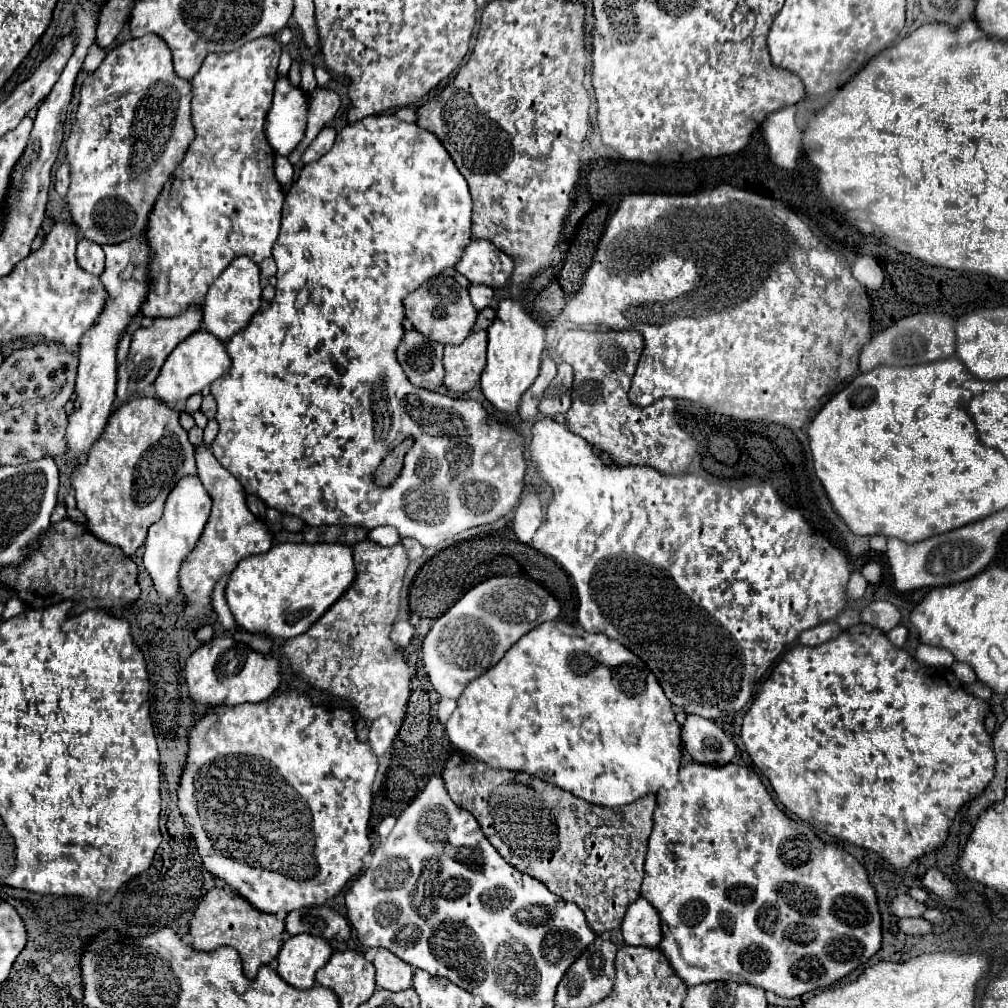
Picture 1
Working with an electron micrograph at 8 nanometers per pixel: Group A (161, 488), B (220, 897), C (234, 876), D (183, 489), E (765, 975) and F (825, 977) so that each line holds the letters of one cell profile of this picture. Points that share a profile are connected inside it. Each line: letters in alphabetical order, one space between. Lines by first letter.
A
B
C
D
E F

